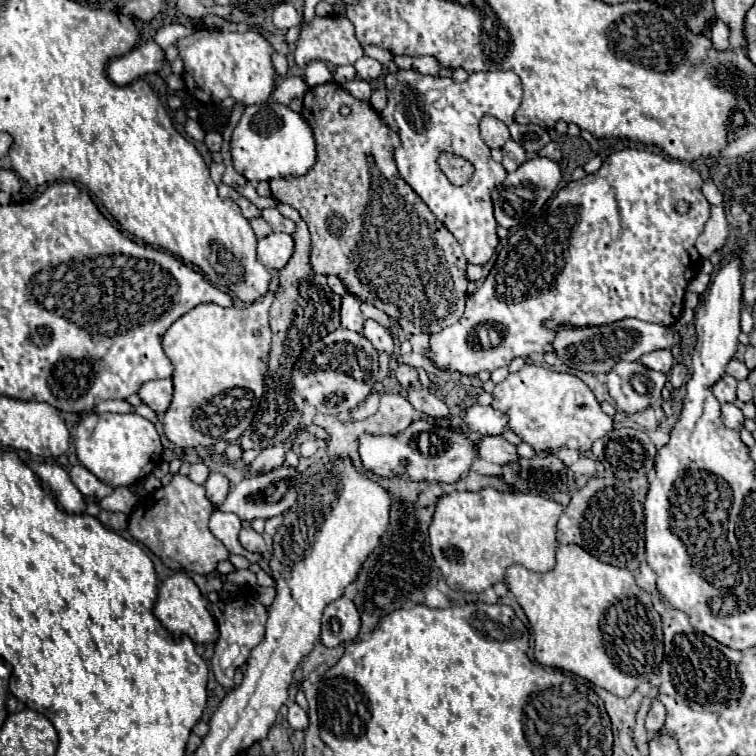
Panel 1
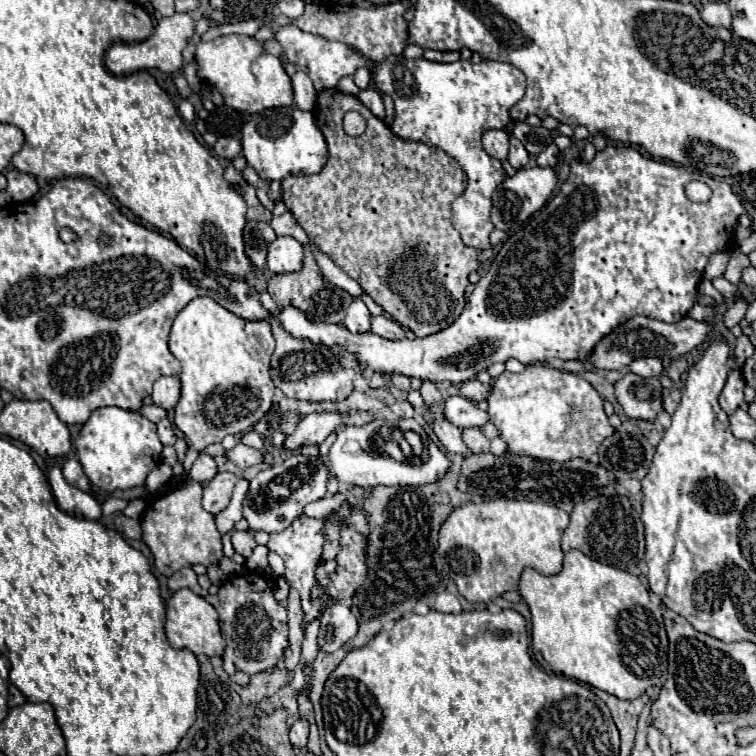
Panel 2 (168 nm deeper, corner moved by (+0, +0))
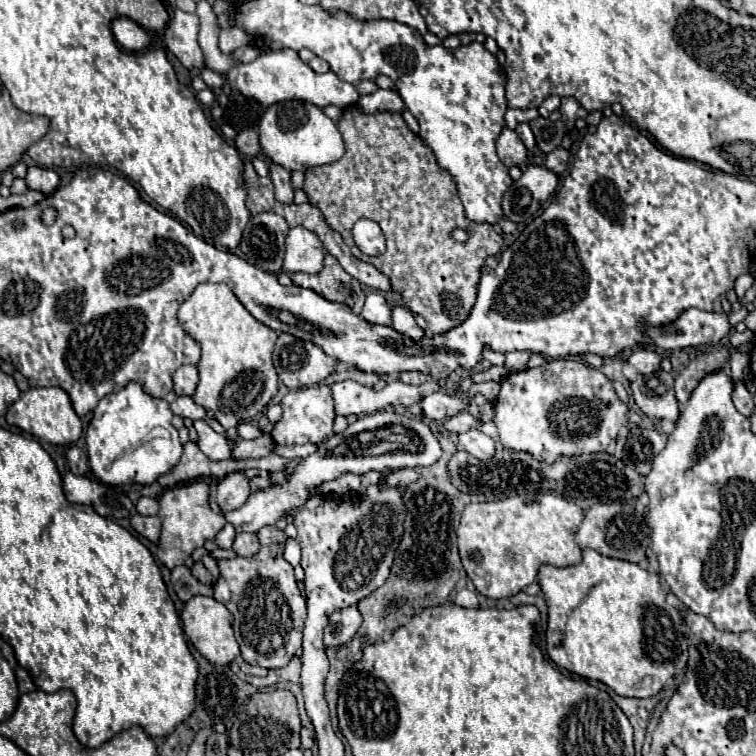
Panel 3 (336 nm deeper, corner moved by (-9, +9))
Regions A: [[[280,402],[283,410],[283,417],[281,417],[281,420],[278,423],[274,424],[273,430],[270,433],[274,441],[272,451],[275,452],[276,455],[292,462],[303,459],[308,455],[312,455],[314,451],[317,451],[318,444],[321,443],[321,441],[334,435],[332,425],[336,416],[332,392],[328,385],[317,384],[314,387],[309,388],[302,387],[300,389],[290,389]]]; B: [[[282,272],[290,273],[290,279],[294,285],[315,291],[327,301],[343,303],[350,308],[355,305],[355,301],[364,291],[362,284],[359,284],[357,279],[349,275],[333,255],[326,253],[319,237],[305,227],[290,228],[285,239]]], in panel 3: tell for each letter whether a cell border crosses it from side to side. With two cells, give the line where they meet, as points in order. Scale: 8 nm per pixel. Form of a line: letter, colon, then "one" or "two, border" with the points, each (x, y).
A: two, border (274, 443), (292, 444), (308, 442), (317, 444)
B: two, border (326, 253), (323, 256), (322, 266), (316, 272), (295, 271), (290, 274)

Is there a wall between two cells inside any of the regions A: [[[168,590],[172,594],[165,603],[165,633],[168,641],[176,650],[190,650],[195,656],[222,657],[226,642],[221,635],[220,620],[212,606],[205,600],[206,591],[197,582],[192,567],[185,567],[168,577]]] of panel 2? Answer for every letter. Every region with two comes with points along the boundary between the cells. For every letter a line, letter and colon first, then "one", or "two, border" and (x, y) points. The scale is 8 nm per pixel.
A: two, border (172, 595), (178, 589), (188, 587), (204, 597)

